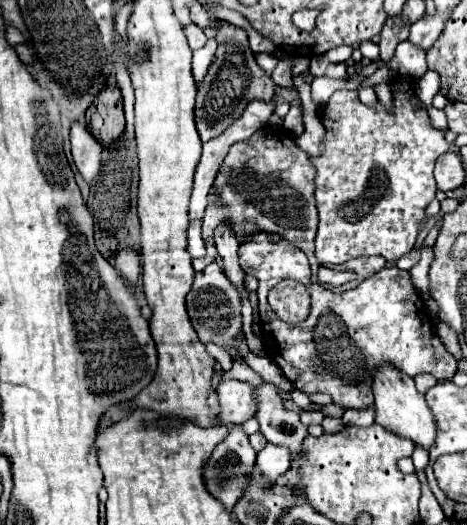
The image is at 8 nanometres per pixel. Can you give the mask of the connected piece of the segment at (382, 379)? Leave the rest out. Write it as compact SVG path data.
M385 364L373 376L373 394L375 394L375 422L379 426L383 426L389 432L395 432L401 438L411 440L413 444L425 450L433 448L433 440L437 436L437 428L435 428L437 422L433 420L433 414L431 414L431 408L427 406L425 396L417 392L411 376Z

